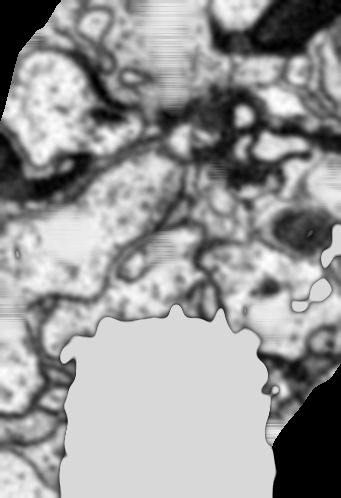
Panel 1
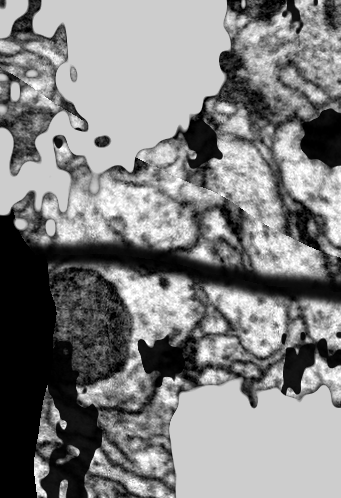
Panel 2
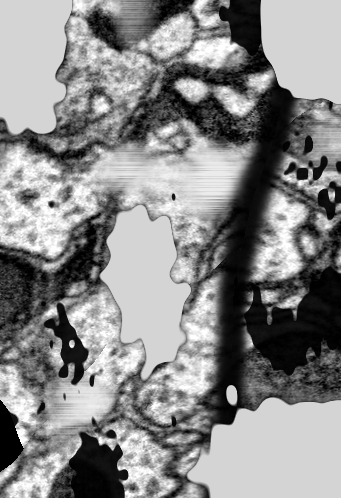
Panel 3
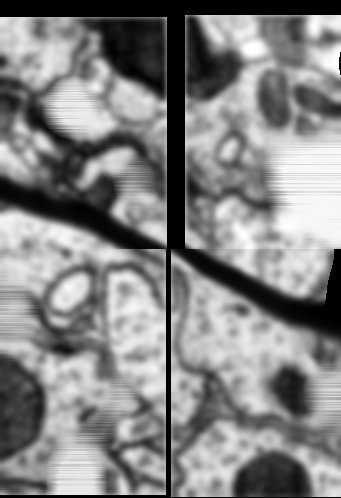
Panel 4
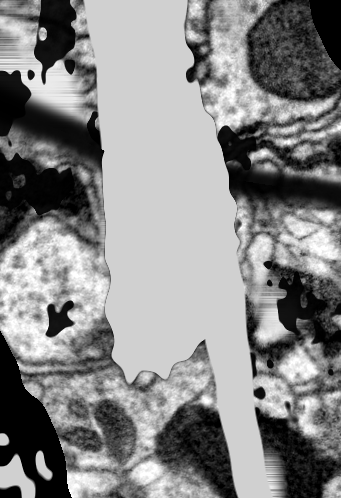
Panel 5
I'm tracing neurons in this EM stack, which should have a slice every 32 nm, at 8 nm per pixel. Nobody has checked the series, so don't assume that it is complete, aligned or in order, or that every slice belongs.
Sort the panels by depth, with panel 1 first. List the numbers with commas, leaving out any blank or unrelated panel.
1, 2, 3, 4, 5

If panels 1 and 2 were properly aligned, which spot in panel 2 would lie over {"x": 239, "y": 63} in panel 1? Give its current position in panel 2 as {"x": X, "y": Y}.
{"x": 237, "y": 25}

